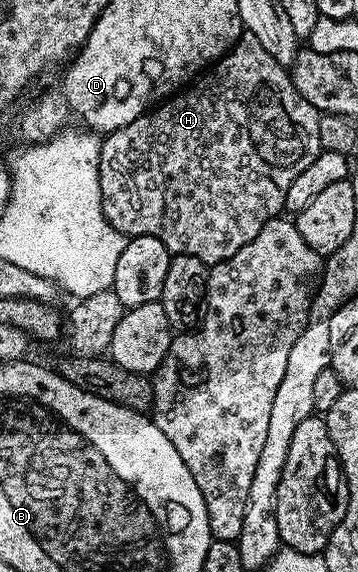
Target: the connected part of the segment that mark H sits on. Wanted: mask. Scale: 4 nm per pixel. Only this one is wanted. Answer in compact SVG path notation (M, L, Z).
M243 31L233 48L189 87L101 141L98 173L104 218L127 238L160 238L175 256L191 255L207 266L224 262L285 209L288 186L322 151L319 115L296 90L291 73L264 50L255 34Z

